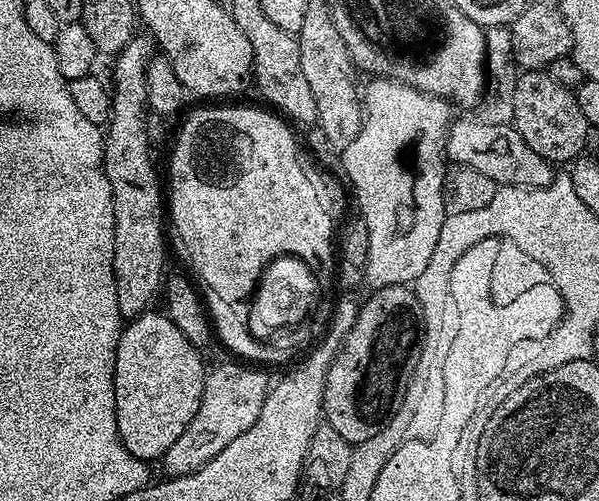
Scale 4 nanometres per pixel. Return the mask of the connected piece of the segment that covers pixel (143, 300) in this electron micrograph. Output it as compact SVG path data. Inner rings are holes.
M135 34L130 42L114 57L115 61L115 84L113 83L113 91L111 93L111 119L105 128L103 137L103 169L105 170L105 178L109 178L109 186L113 190L113 214L115 215L115 245L113 246L113 270L115 271L115 289L117 290L117 306L119 313L123 316L124 321L130 322L142 312L148 311L152 307L151 299L160 295L161 289L165 283L165 271L163 267L167 264L167 248L169 252L169 240L163 237L163 228L165 232L165 188L159 185L159 172L155 169L155 164L151 161L151 144L147 141L147 116L149 117L149 108L146 96L146 72L147 65L156 55L157 48L153 43L150 35Z

